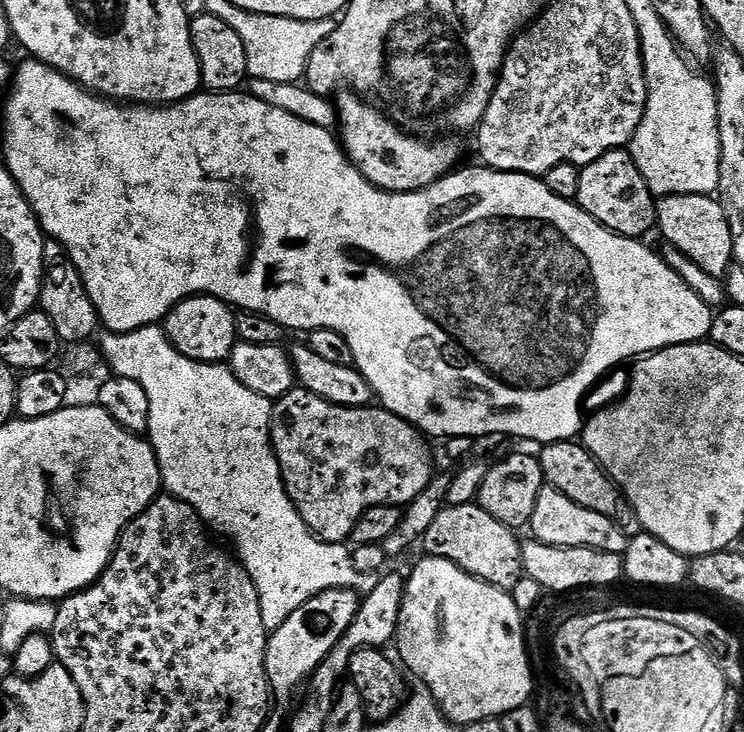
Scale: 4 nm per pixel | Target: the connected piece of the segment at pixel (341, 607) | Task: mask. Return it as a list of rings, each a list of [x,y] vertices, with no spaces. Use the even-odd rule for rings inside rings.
[[[327,588],[322,594],[310,598],[282,626],[271,629],[268,645],[264,651],[264,669],[271,695],[280,704],[288,704],[300,687],[311,681],[318,666],[338,646],[346,630],[354,622],[360,609],[361,597],[351,588]]]

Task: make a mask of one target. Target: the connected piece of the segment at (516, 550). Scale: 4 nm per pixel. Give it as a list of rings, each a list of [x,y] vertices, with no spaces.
[[[478,502],[454,506],[448,504],[434,518],[430,530],[426,530],[422,541],[425,553],[434,558],[442,558],[454,562],[466,574],[470,574],[479,580],[485,580],[495,588],[510,590],[518,586],[518,582],[524,575],[524,563],[522,562],[522,540],[513,529],[506,527],[498,518],[493,518],[482,510]]]

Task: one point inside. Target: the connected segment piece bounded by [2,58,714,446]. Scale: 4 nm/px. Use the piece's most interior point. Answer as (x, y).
(482, 305)

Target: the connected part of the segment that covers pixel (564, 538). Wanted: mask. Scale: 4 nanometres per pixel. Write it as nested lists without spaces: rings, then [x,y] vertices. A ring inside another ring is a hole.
[[[547,486],[538,494],[530,532],[535,539],[548,544],[551,548],[593,548],[599,552],[621,554],[628,548],[630,539],[614,521],[606,518],[606,514],[586,510],[586,506],[578,506],[578,502],[570,502],[566,494],[558,494],[558,490]]]

